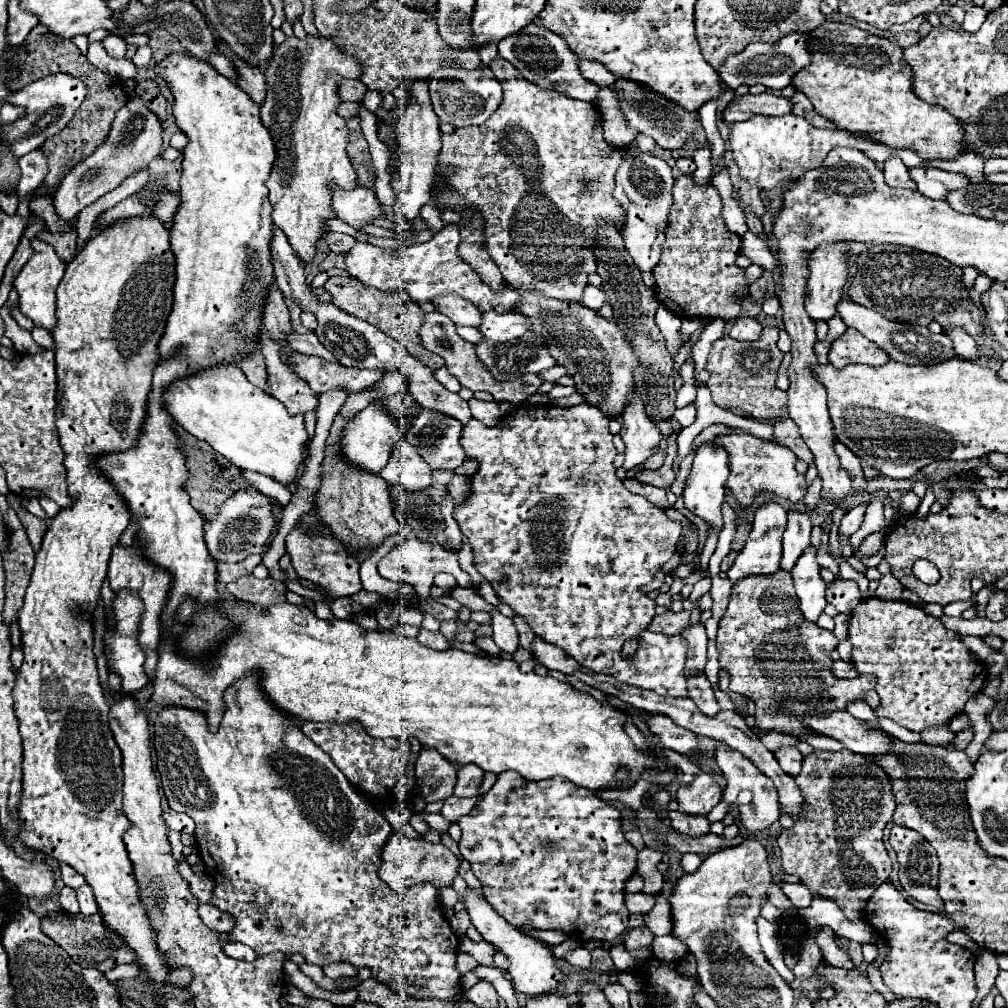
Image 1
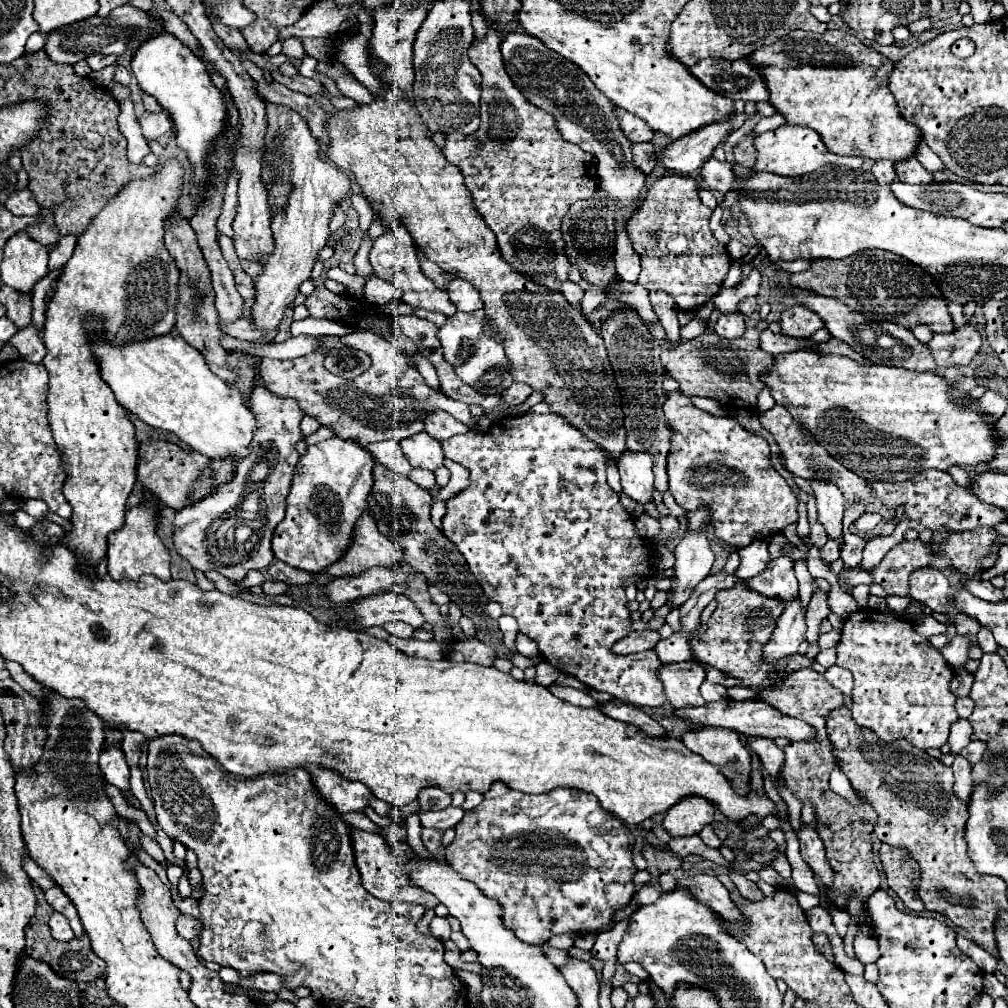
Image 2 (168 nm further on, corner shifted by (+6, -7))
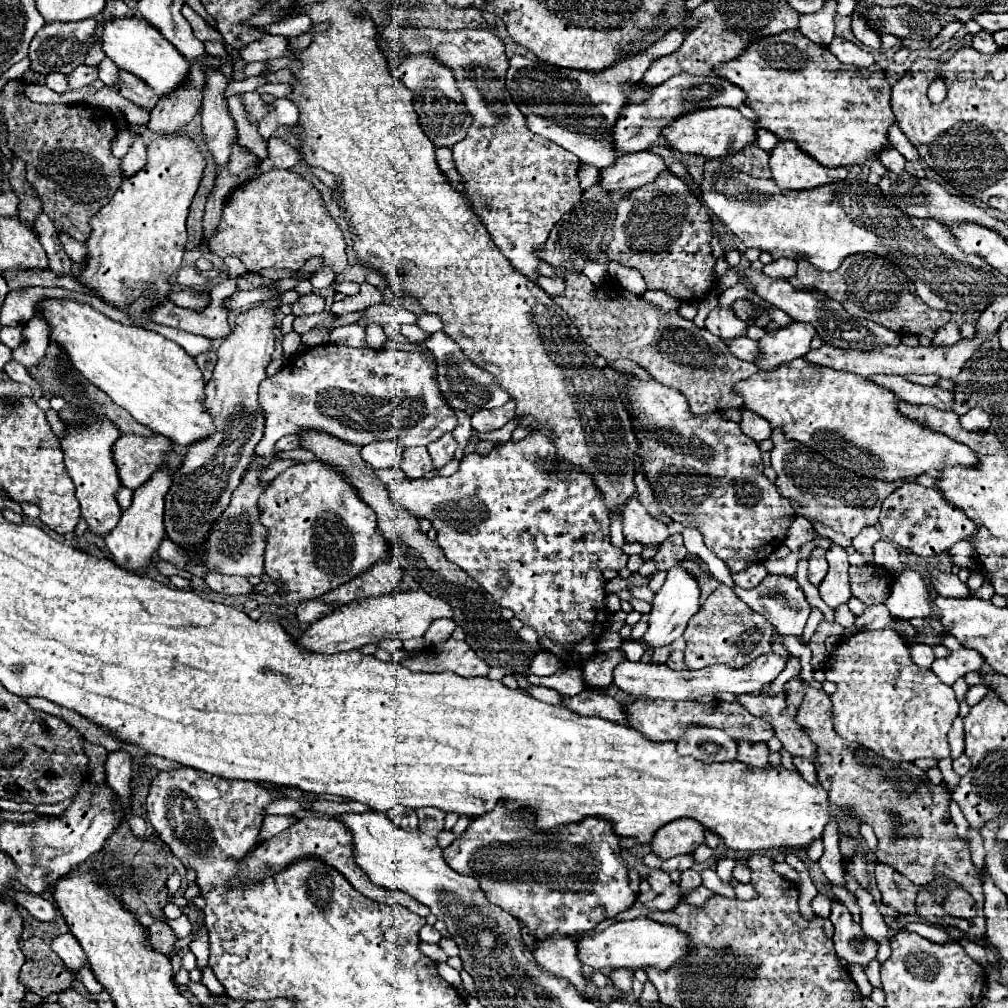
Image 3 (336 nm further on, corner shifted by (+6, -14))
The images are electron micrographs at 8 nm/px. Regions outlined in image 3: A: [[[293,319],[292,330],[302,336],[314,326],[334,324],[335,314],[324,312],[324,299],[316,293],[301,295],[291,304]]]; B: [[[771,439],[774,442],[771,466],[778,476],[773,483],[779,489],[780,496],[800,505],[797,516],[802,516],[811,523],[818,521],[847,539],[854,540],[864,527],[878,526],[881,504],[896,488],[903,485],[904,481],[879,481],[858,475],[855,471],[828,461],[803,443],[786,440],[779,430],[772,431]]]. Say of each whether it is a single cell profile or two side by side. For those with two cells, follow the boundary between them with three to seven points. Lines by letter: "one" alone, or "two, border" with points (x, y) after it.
A: two, border (323, 312), (309, 314), (295, 316)
B: one

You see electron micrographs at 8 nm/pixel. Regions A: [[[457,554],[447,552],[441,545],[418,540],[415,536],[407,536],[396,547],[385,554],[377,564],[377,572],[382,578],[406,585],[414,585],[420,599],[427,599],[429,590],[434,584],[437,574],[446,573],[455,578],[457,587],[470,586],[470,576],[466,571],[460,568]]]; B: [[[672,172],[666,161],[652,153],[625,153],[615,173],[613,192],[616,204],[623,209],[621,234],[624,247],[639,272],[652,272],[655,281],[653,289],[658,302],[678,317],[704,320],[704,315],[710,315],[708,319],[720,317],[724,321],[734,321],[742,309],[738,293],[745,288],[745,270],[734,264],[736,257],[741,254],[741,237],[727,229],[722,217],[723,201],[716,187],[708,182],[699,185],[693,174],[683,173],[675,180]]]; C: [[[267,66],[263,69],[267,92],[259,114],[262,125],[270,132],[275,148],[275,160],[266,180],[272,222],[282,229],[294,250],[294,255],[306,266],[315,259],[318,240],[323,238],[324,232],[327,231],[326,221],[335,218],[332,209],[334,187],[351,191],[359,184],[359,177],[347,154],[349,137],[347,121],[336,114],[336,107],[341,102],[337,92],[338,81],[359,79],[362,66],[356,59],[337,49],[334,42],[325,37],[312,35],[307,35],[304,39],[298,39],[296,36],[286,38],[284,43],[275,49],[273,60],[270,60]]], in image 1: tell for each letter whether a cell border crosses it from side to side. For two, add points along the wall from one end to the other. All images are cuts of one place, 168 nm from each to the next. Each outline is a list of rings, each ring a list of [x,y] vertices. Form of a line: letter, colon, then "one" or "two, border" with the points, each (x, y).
A: one
B: two, border (674, 179), (670, 189), (672, 200), (662, 230), (664, 239), (660, 256), (651, 271)
C: one

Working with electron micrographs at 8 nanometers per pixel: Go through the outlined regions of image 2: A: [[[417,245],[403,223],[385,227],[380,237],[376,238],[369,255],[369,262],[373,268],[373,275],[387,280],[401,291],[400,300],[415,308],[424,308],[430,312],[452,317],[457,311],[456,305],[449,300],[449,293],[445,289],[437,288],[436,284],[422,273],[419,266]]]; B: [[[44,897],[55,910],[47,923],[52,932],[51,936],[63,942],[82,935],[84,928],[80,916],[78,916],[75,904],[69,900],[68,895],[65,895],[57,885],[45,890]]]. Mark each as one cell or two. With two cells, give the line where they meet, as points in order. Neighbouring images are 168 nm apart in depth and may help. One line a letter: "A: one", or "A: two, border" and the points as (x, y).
A: one
B: two, border (55, 911), (59, 911), (67, 919), (75, 936)

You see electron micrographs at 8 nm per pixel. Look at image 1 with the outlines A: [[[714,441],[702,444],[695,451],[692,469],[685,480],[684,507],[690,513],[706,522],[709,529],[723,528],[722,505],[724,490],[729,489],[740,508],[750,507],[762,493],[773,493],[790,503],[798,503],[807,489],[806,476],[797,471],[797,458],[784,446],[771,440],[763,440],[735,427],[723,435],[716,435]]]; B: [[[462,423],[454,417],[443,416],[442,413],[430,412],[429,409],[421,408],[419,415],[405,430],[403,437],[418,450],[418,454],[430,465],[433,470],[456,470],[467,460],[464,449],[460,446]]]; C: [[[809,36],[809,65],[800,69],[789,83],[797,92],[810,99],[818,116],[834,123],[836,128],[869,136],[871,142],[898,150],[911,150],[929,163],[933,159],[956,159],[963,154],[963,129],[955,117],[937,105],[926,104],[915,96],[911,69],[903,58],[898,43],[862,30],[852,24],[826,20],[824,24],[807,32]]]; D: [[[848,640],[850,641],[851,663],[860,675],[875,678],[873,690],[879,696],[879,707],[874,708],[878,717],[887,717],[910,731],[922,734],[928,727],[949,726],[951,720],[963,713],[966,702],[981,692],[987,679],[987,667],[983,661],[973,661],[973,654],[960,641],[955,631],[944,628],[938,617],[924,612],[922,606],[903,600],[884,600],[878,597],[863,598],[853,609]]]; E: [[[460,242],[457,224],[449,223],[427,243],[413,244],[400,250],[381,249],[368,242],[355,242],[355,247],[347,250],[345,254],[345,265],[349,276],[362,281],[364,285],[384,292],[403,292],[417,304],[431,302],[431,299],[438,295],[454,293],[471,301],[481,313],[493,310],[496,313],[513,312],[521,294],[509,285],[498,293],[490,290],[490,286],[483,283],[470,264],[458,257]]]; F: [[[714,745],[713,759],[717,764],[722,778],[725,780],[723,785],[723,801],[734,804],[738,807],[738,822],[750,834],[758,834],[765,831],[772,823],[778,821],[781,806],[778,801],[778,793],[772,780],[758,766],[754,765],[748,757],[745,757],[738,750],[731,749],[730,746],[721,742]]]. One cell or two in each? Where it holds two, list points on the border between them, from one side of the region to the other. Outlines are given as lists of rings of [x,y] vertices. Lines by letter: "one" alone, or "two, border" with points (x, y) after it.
A: two, border (710, 442), (720, 447), (726, 454), (729, 475), (723, 485), (725, 488)
B: one
C: one
D: one
E: one
F: one

